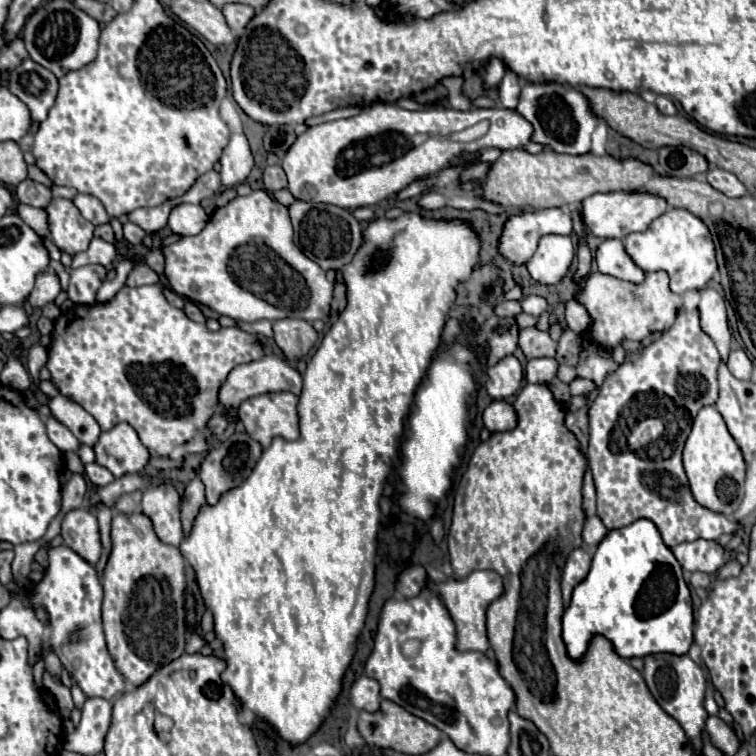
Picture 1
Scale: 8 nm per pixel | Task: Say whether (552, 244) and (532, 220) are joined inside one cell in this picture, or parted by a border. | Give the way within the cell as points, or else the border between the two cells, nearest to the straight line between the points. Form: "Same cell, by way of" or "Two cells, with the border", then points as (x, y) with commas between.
Two cells, with the border (525, 265), (533, 257), (533, 254), (536, 252), (539, 240), (544, 235), (562, 234), (570, 236)

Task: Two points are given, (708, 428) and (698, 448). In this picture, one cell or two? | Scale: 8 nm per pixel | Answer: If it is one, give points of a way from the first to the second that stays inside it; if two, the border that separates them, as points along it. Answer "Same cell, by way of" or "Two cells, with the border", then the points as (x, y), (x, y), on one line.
Same cell, by way of (702, 437)

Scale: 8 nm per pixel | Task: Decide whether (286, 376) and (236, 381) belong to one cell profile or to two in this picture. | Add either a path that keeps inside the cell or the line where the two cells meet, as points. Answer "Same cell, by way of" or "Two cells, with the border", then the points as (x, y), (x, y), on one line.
Same cell, by way of (281, 366), (252, 370), (237, 379)

